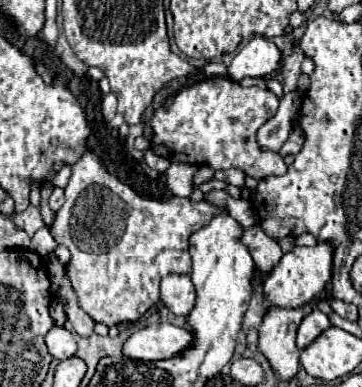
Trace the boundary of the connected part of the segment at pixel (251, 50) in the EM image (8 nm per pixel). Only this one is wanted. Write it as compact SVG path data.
M261 35L253 37L233 59L227 73L233 81L241 81L245 77L265 77L279 67L281 53L271 39Z

